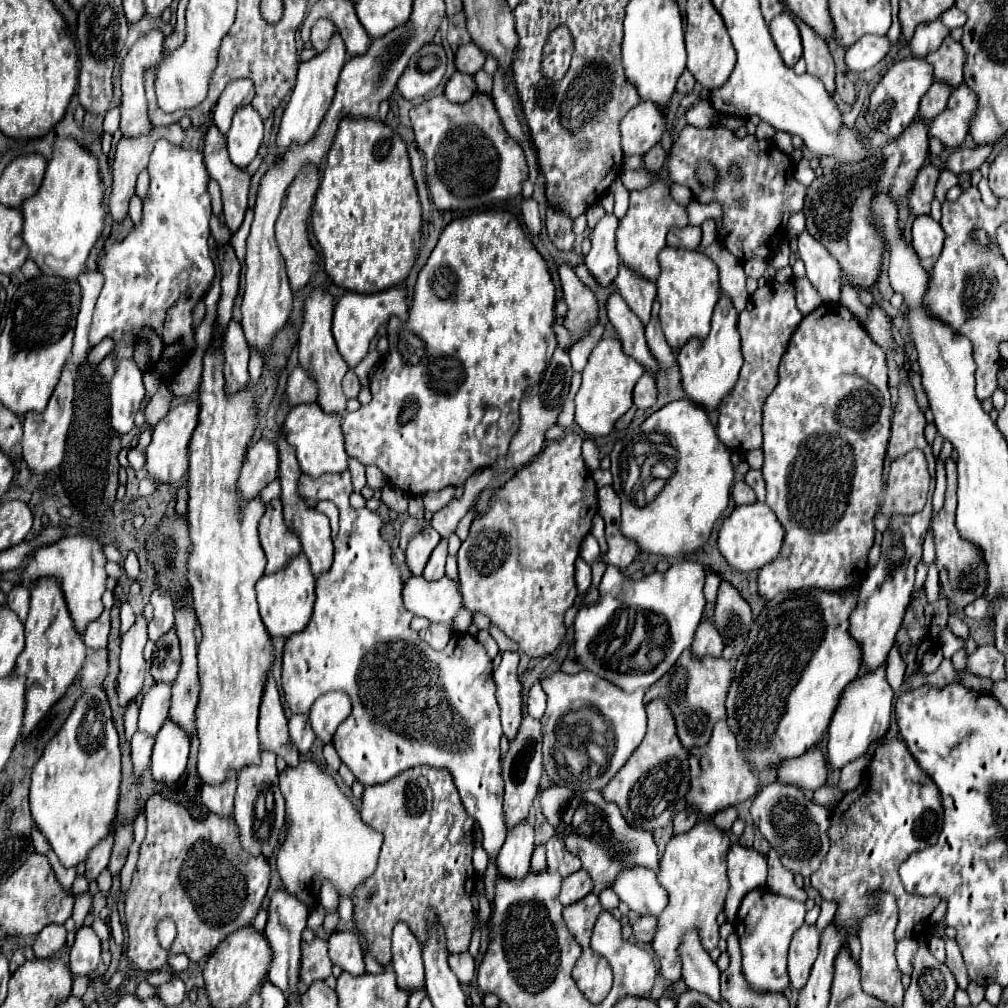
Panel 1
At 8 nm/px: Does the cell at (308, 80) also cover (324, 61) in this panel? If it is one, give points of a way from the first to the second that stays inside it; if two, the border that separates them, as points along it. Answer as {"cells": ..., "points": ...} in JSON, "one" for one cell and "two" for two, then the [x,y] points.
{"cells":"one","points":[[307,77]]}

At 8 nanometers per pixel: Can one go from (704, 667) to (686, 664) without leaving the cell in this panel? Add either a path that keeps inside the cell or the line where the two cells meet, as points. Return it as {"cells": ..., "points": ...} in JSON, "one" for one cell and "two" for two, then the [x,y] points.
{"cells":"one","points":[[695,666]]}

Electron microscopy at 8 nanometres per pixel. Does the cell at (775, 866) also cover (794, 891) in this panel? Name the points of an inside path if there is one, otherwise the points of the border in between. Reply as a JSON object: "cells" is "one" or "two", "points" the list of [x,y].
{"cells":"one","points":[[784,881]]}

